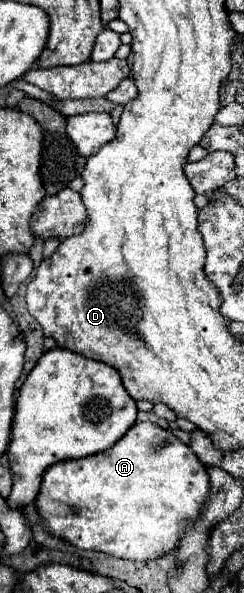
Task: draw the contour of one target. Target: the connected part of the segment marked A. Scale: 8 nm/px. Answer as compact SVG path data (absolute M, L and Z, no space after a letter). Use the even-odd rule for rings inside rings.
M136 422L112 448L108 448L104 452L98 452L98 454L92 454L92 456L86 456L86 458L80 458L80 460L58 462L58 464L46 468L46 472L42 474L42 484L40 484L40 490L38 490L38 496L36 496L34 504L36 504L36 510L38 510L40 518L44 520L44 526L48 528L48 532L52 536L56 536L56 538L62 538L62 540L70 542L76 548L96 550L96 552L104 552L104 554L112 554L116 558L128 558L128 560L154 560L154 558L160 558L160 556L164 556L164 554L168 554L168 552L172 552L176 548L182 532L188 526L192 526L194 520L198 518L198 512L204 506L208 490L210 490L208 472L196 460L196 454L190 450L190 446L182 444L172 432L160 428L160 426L156 426L152 422Z

